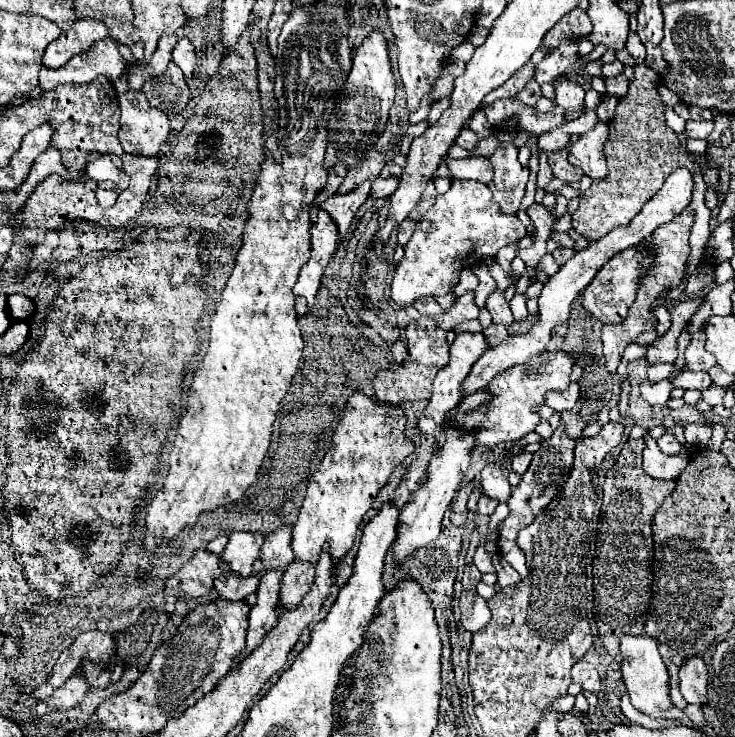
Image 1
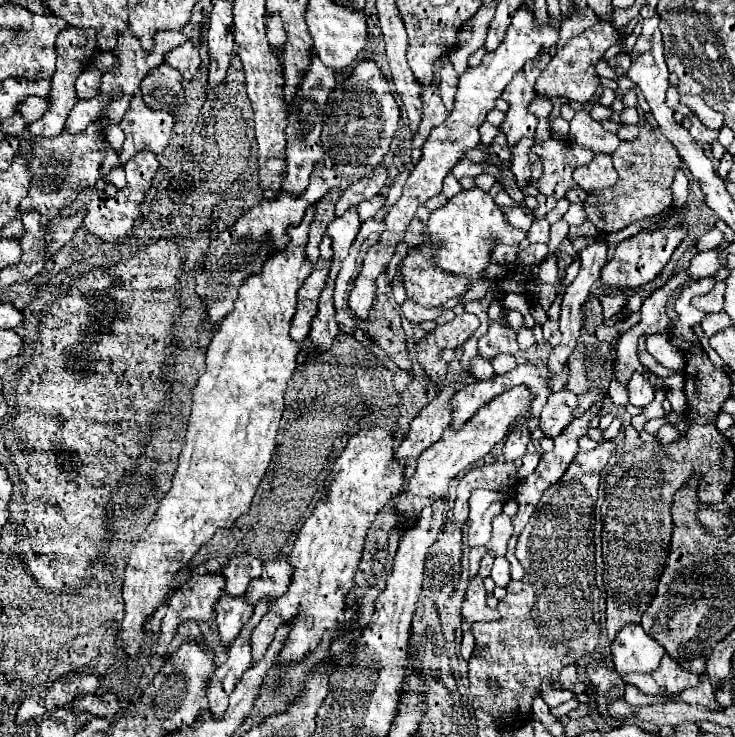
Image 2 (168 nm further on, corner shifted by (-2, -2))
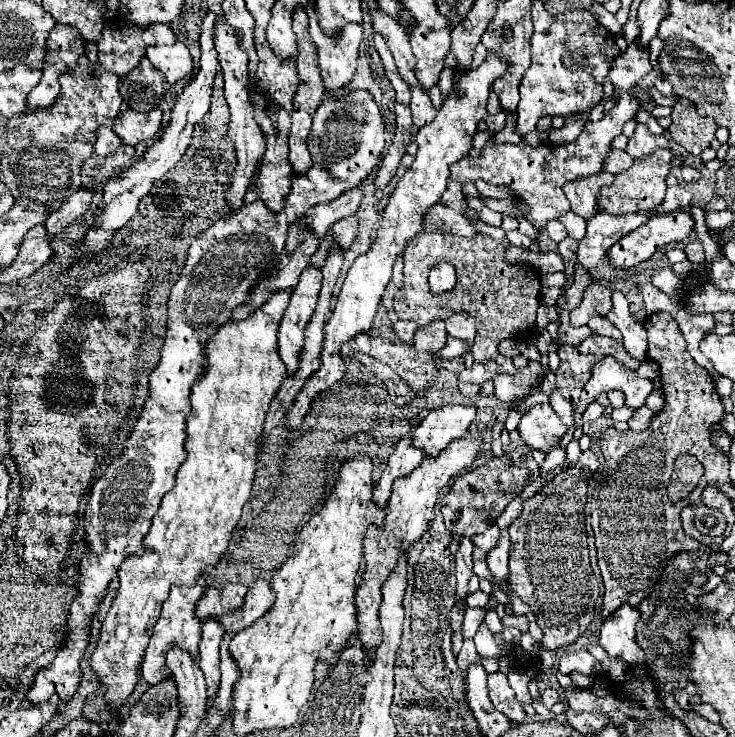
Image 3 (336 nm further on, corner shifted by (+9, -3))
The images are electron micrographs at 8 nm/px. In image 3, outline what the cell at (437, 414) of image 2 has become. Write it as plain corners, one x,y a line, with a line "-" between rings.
415,423
415,425
411,427
411,433
409,433
407,437
399,439
399,441
393,445
393,453
391,453
389,459
387,459
387,467
385,467
385,471
381,473
379,481
375,483
373,493
375,493
377,505
381,505
381,507
385,507
385,503
387,503
387,499
389,499
389,495
391,495
391,485
393,485
393,481
395,481
397,477
409,473
411,469
415,469
415,467
423,461
423,457
425,457
425,453
423,453
419,447
413,445
413,431
417,429
417,425
419,425
419,423

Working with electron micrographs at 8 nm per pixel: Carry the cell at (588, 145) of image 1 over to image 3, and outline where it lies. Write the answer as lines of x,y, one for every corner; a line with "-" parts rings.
601,171
601,173
595,173
591,177
581,177
581,179
575,179
575,181
569,181
563,185
563,191
571,203
571,209
581,215
583,219
591,219
597,209
597,191
605,185
611,185
613,183
613,175
607,173
607,171

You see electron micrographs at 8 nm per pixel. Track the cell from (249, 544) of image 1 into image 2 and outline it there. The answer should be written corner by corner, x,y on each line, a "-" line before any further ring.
234,556
228,566
220,570
222,576
226,576
226,594
228,596
244,596
250,580
260,578
262,562
254,556

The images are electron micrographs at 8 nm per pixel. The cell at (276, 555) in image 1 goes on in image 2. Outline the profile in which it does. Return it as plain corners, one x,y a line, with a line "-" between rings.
280,556
276,560
270,560
264,564
262,568
262,576
258,580
252,580
248,590
246,590
246,600
256,606
258,600
266,598
266,600
276,600
278,596
282,596
288,590
290,584
290,576
292,576
292,566
290,562

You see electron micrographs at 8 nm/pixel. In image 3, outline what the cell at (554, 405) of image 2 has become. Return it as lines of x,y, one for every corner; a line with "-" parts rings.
549,403
531,407
519,421
519,433
523,441
531,449
539,449
543,453
549,453
565,431
567,425
559,419
559,415
551,409

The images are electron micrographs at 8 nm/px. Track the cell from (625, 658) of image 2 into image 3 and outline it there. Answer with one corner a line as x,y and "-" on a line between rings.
621,605
601,627
599,645
609,657
625,661
629,667
645,665
645,651
639,649
635,637
635,625
639,621
639,611
631,605

